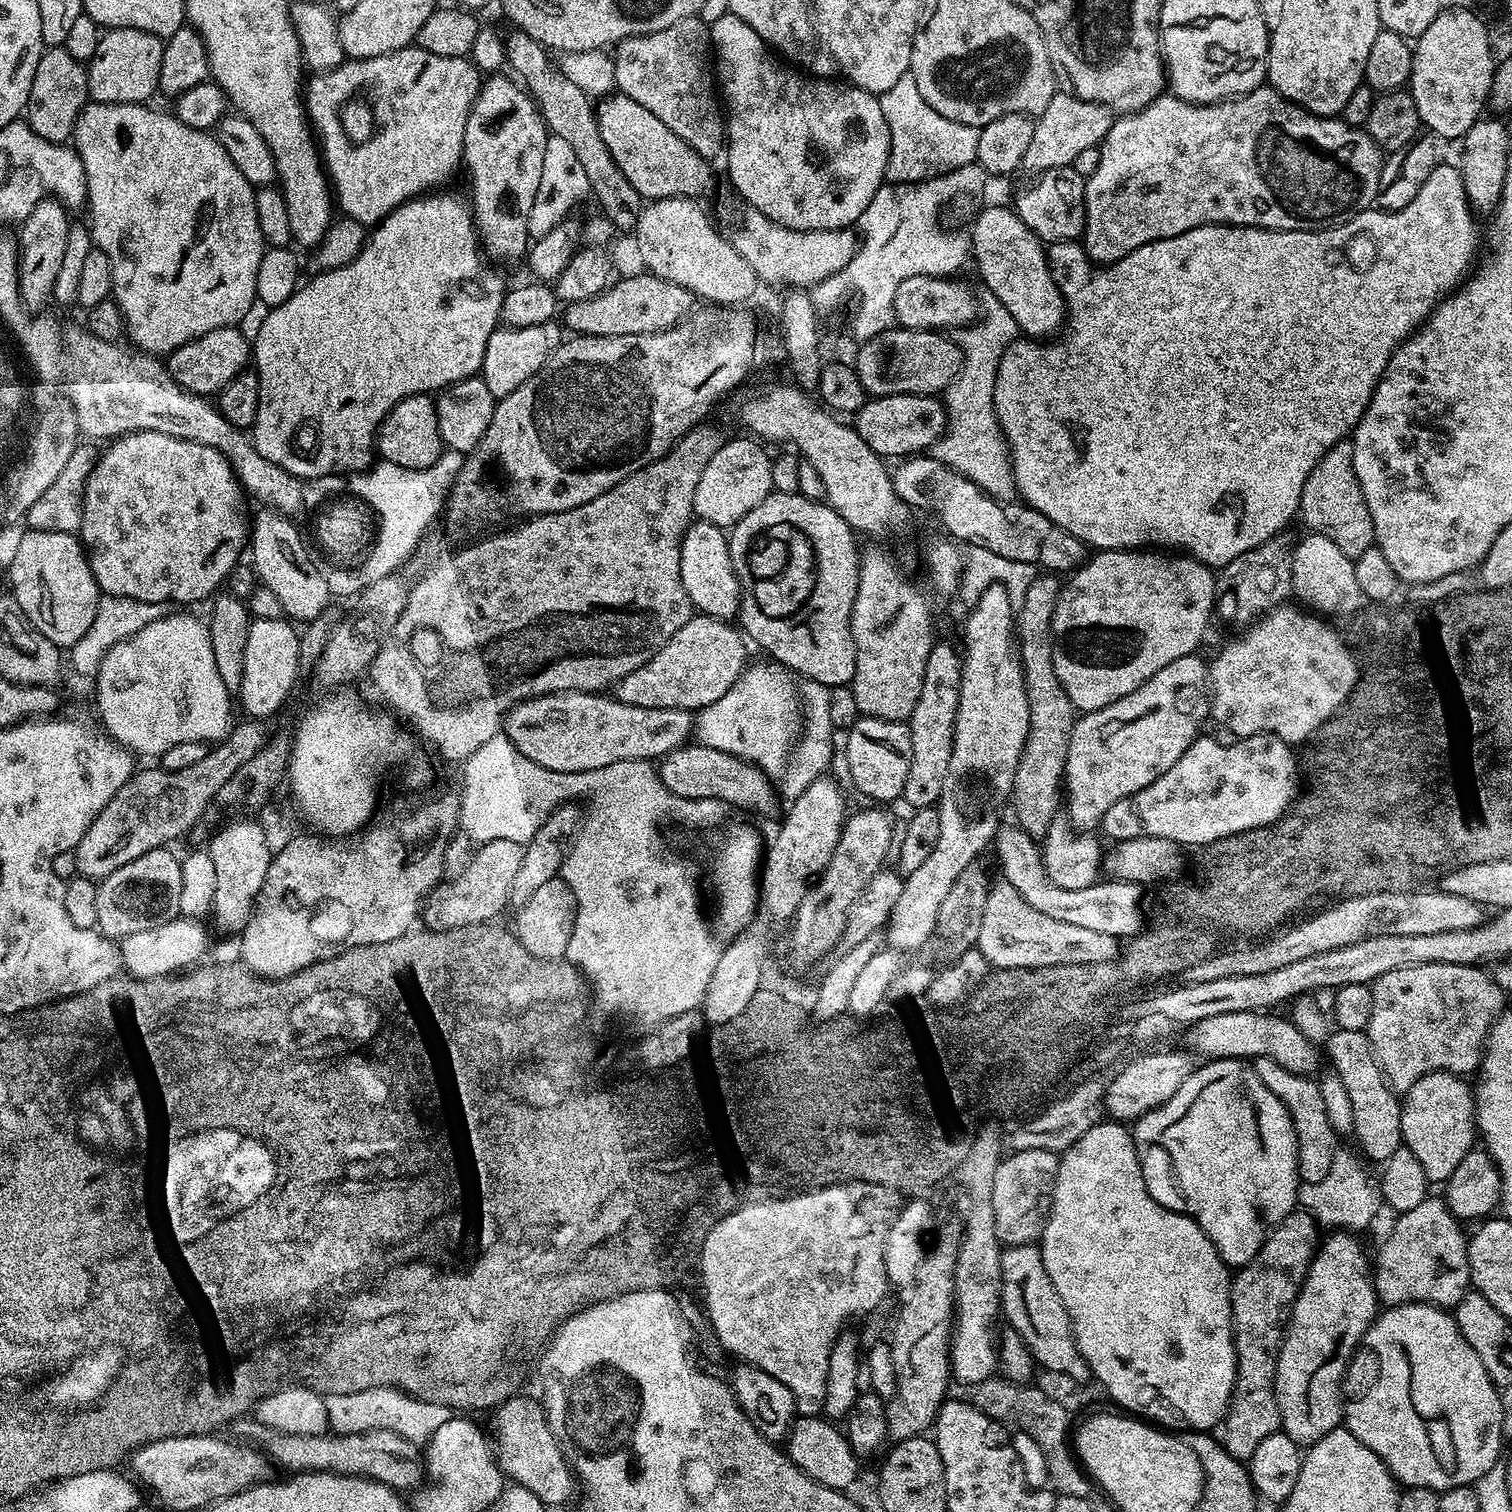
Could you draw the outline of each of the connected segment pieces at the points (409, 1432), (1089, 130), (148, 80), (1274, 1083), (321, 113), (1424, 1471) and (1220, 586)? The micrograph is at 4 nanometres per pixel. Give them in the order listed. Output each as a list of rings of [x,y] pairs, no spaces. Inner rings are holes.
[[[370,1387],[368,1390],[340,1392],[338,1395],[324,1396],[329,1429],[340,1435],[342,1433],[365,1434],[370,1430],[394,1430],[410,1442],[425,1445],[434,1431],[448,1422],[452,1410],[438,1406],[436,1403],[422,1402],[420,1399],[406,1395],[404,1391],[392,1387]]]
[[[1067,90],[1057,91],[1056,96],[1050,98],[1050,106],[1046,106],[1041,116],[1035,117],[1032,141],[1022,158],[1021,169],[1034,176],[1042,171],[1073,165],[1078,154],[1097,147],[1104,140],[1113,119],[1114,113],[1111,108],[1086,102]]]
[[[113,28],[105,31],[101,35],[100,41],[98,42],[98,50],[94,50],[94,54],[86,62],[88,69],[88,95],[95,103],[98,104],[143,104],[151,101],[152,95],[157,95],[160,83],[158,82],[158,74],[162,70],[162,50],[164,49],[164,40],[161,37],[150,34],[146,30],[138,30],[137,28]]]
[[[1255,1058],[1254,1067],[1266,1090],[1277,1096],[1290,1114],[1298,1146],[1298,1174],[1301,1181],[1305,1184],[1322,1182],[1322,1178],[1330,1174],[1330,1166],[1334,1166],[1338,1134],[1334,1126],[1330,1126],[1330,1117],[1326,1115],[1326,1105],[1322,1102],[1319,1083],[1311,1075],[1286,1070],[1270,1058]]]
[[[409,46],[365,60],[348,58],[328,72],[313,75],[306,84],[308,119],[318,137],[318,147],[339,211],[341,208],[344,211],[341,213],[349,220],[356,220],[365,226],[375,226],[408,200],[447,185],[444,183],[462,168],[467,116],[481,85],[482,73],[476,69],[471,59],[462,56],[442,58],[418,46]],[[359,92],[368,92],[366,100],[370,105],[371,115],[372,112],[376,115],[380,125],[373,136],[371,133],[360,144],[347,144],[340,131],[340,124],[334,122],[334,117],[340,104],[344,100],[357,99],[362,94]]]
[[[1435,1304],[1385,1307],[1372,1321],[1342,1381],[1342,1424],[1382,1458],[1404,1488],[1432,1488],[1439,1493],[1475,1485],[1501,1459],[1500,1440],[1505,1439],[1495,1382],[1470,1350],[1470,1342],[1462,1338],[1455,1315]]]
[[[1281,534],[1262,542],[1254,550],[1234,558],[1216,576],[1214,612],[1228,624],[1247,626],[1260,619],[1265,612],[1277,608],[1293,595],[1292,556],[1294,540]]]

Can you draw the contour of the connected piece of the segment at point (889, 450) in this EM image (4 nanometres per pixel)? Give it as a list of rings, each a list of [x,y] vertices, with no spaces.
[[[898,394],[897,396],[878,396],[865,399],[863,406],[854,413],[856,433],[880,457],[907,458],[923,453],[944,435],[946,413],[943,403],[936,396],[915,396]]]

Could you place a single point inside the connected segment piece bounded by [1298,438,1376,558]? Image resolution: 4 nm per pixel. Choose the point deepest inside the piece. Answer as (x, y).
(1332, 504)

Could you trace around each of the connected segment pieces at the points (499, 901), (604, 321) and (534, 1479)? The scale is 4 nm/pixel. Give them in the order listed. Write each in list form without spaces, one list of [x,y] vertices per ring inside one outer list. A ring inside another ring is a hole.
[[[486,842],[475,849],[477,852],[468,860],[468,865],[456,877],[445,879],[436,885],[436,889],[424,901],[422,920],[431,931],[454,930],[462,926],[486,924],[497,919],[496,916],[504,907],[509,907],[514,890],[514,881],[518,879],[518,869],[522,866],[524,845],[518,842]]]
[[[643,274],[644,276],[628,276],[626,275],[623,278],[617,280],[616,284],[613,285],[612,288],[606,289],[605,292],[598,294],[596,297],[586,298],[585,301],[574,301],[569,303],[567,307],[563,309],[562,312],[562,320],[564,316],[563,323],[566,325],[568,323],[569,333],[579,334],[582,336],[625,336],[626,334],[646,334],[647,336],[651,335],[652,332],[664,332],[668,328],[672,328],[676,324],[679,324],[681,320],[684,319],[685,316],[689,315],[693,311],[694,308],[694,297],[691,292],[687,292],[685,288],[682,286],[678,286],[674,282],[670,282],[669,280],[663,280],[662,278],[658,278],[657,276],[651,274]]]
[[[524,1395],[511,1396],[491,1413],[490,1436],[494,1441],[496,1462],[511,1483],[526,1486],[526,1490],[538,1494],[544,1504],[564,1504],[575,1492],[577,1495],[578,1477],[560,1449],[558,1438],[554,1438],[554,1430],[550,1430],[543,1403]]]

